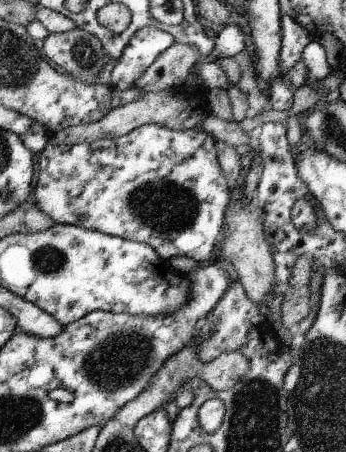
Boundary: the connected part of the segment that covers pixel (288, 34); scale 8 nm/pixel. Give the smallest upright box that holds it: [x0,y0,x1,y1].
[280,16,316,69]

